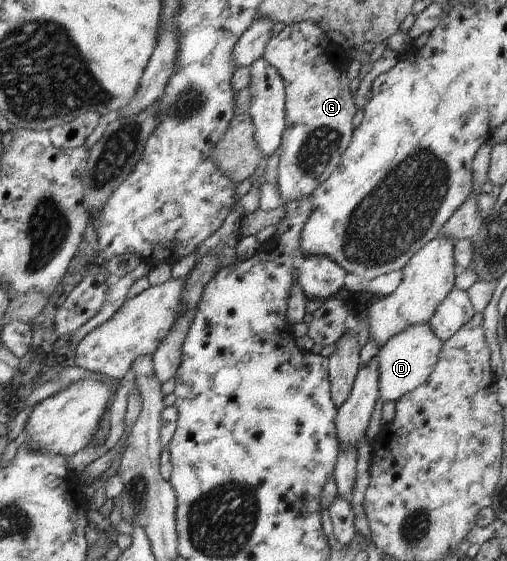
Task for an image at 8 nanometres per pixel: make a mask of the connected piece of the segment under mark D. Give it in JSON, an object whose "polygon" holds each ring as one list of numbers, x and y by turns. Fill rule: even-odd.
{"polygon":[[429,323,409,325,396,336,390,337,390,340,387,340,387,343,379,350,379,377,377,380,379,398,382,398,384,403,396,402,405,394,424,384,438,362,442,345,443,340,436,336,436,333,429,327]]}

